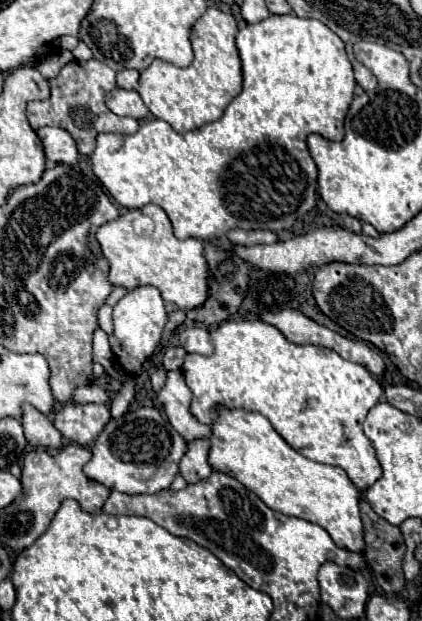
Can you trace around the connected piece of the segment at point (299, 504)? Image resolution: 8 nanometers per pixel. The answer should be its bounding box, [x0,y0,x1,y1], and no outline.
[209,408,365,552]

